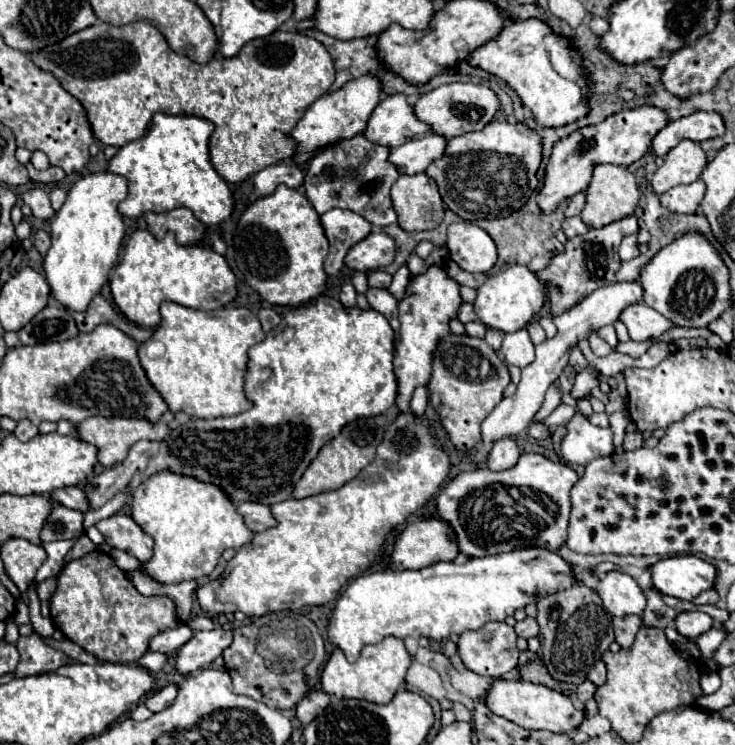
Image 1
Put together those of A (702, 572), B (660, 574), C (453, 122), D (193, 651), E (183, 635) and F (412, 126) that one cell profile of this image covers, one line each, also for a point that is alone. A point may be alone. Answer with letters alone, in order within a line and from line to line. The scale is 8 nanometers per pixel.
A B
C
D
E
F

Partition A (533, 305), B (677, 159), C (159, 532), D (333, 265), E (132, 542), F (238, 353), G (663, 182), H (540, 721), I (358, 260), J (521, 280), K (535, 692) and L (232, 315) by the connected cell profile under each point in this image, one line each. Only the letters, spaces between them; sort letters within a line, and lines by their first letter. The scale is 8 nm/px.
A J
B G
C
D
E
F L
H K
I

